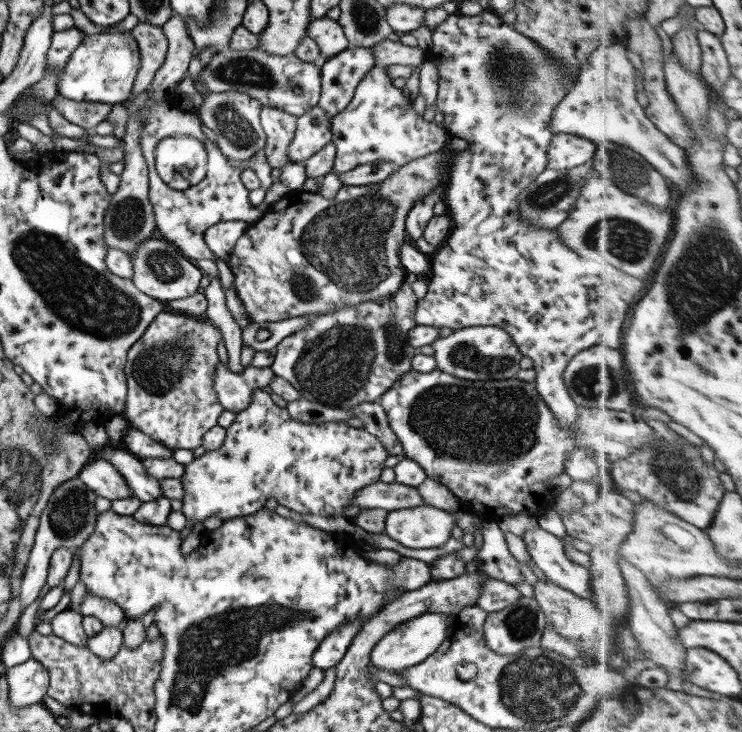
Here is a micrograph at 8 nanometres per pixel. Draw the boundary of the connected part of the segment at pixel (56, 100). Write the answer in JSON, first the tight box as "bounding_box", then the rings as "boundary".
{"bounding_box":[53,94,113,129],"boundary":[[[58,94],[53,99],[53,108],[64,116],[64,120],[85,129],[95,128],[108,120],[113,106],[101,102],[76,102]]]}

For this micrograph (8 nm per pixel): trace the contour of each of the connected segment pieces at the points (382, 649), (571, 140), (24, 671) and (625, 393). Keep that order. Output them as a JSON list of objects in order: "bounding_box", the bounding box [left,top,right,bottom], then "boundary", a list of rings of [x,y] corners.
[{"bounding_box":[371,612,450,674],"boundary":[[[426,612],[416,618],[397,624],[386,636],[383,636],[372,649],[371,663],[376,668],[390,670],[400,674],[407,668],[426,660],[447,638],[450,614]]]},{"bounding_box":[547,132,596,170],"boundary":[[[560,132],[552,135],[547,150],[547,168],[566,170],[590,164],[595,154],[596,144],[591,140]]]},{"bounding_box":[7,657,49,707],"boundary":[[[34,657],[7,668],[7,681],[13,707],[40,703],[47,696],[49,674],[47,668]]]},{"bounding_box":[563,347,640,414],"boundary":[[[592,347],[582,350],[572,357],[563,372],[563,379],[572,397],[580,407],[586,409],[611,408],[637,414],[640,406],[632,390],[631,374],[627,367],[624,350]]]}]

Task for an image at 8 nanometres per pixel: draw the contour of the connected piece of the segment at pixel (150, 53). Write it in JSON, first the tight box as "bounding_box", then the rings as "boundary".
{"bounding_box":[123,23,168,115],"boundary":[[[140,23],[132,28],[132,37],[136,39],[140,52],[140,68],[136,75],[131,96],[123,103],[128,115],[130,101],[142,92],[148,90],[156,72],[164,64],[168,48],[168,40],[160,26]]]}

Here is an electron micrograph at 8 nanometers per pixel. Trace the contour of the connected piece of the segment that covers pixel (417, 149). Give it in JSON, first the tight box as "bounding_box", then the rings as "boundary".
{"bounding_box":[331,65,450,173],"boundary":[[[375,65],[375,67],[360,81],[356,87],[355,95],[348,104],[348,107],[339,114],[332,116],[331,131],[332,142],[336,143],[336,156],[332,173],[351,171],[361,164],[376,162],[391,162],[398,168],[412,160],[421,159],[430,153],[435,153],[443,149],[450,138],[448,129],[436,122],[426,122],[423,116],[416,114],[402,89],[394,87],[393,79],[388,76],[385,67]]]}

